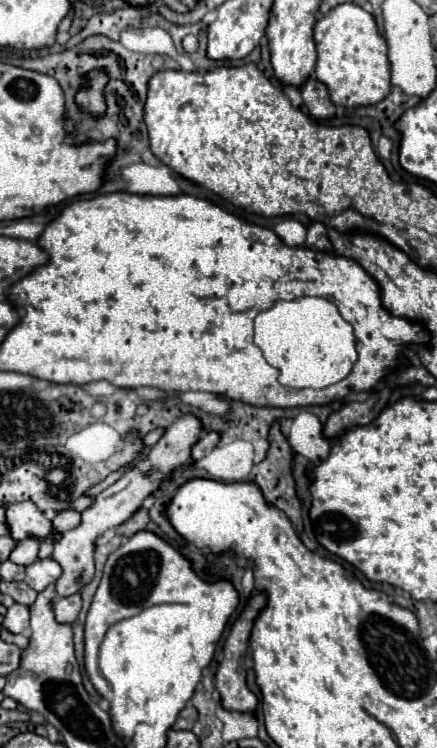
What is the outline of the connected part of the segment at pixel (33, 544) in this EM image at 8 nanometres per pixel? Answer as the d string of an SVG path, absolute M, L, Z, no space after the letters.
M23 539L11 552L9 558L19 558L19 564L28 565L38 558L39 541L37 539Z

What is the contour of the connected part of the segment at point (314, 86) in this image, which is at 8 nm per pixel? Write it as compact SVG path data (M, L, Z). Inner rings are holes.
M309 77L301 85L301 93L303 93L303 103L313 119L329 119L335 115L335 105L329 99L327 85L321 83L319 79Z

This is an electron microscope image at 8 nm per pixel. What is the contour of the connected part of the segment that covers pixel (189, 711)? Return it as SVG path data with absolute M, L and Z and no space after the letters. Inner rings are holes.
M189 703L189 705L179 713L179 717L177 717L173 729L193 729L195 719L197 719L197 709Z

